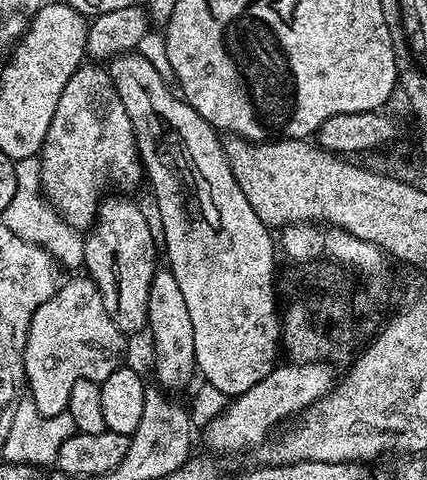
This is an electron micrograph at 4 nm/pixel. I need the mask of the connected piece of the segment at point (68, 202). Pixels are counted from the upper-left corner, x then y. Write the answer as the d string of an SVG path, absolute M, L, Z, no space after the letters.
M89 65L79 67L76 73L72 73L68 85L64 85L64 93L60 93L56 113L52 113L52 125L48 125L48 137L44 137L44 145L38 159L42 194L45 195L46 202L58 212L58 216L69 227L75 229L89 228L94 222L94 217L98 214L100 196L103 194L101 191L109 183L114 186L114 189L130 193L130 190L144 179L132 121L112 85L109 70L102 65L90 66L94 67Z

